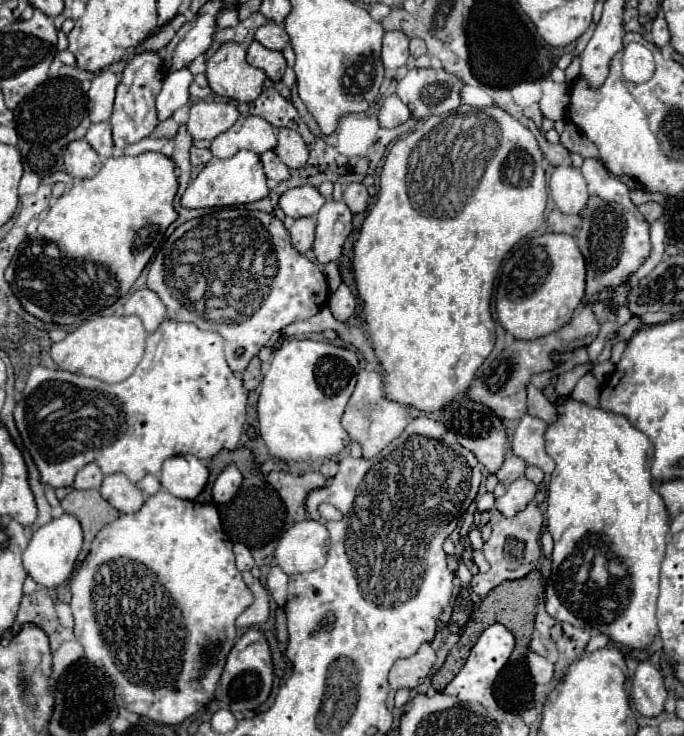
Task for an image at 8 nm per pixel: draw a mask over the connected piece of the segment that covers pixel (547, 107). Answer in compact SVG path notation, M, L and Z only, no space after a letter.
M551 79L543 81L543 97L539 101L539 107L547 119L551 121L563 119L567 109L567 99L569 99L567 83L555 83Z

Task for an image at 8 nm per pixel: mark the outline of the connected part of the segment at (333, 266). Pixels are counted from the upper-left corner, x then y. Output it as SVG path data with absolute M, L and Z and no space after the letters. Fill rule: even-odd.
M327 263L327 265L325 265L325 275L327 275L329 289L335 291L335 289L337 289L337 287L342 283L337 263Z

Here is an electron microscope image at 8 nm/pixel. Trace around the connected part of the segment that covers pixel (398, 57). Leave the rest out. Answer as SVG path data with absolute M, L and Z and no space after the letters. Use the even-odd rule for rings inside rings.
M389 31L383 37L381 61L385 69L399 69L409 59L409 39L401 31Z

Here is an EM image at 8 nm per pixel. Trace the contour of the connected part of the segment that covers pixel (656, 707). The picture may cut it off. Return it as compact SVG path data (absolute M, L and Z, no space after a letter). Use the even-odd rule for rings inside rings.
M647 661L639 663L631 679L631 699L635 709L645 717L655 717L663 713L665 697L667 697L667 689L663 685L663 677L659 669L655 669Z

